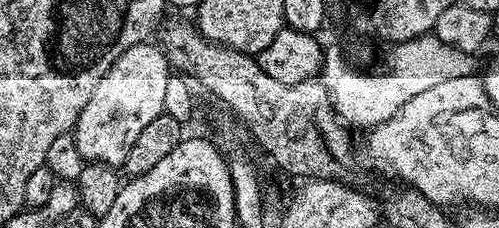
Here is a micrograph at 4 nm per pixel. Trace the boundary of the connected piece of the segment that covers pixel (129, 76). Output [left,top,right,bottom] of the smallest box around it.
[74,41,170,167]

